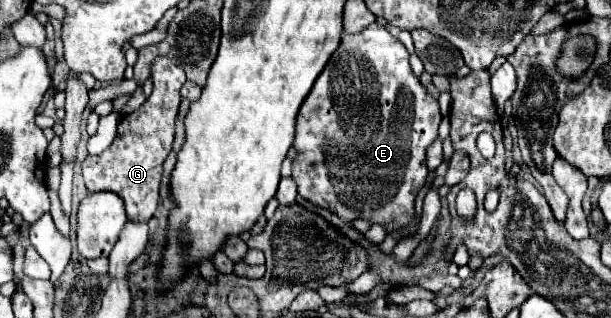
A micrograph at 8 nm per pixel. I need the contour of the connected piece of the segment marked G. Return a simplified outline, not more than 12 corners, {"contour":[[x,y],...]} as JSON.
{"contour":[[168,57],[154,89],[120,119],[108,151],[88,155],[88,191],[112,191],[128,219],[158,207],[186,75]]}

